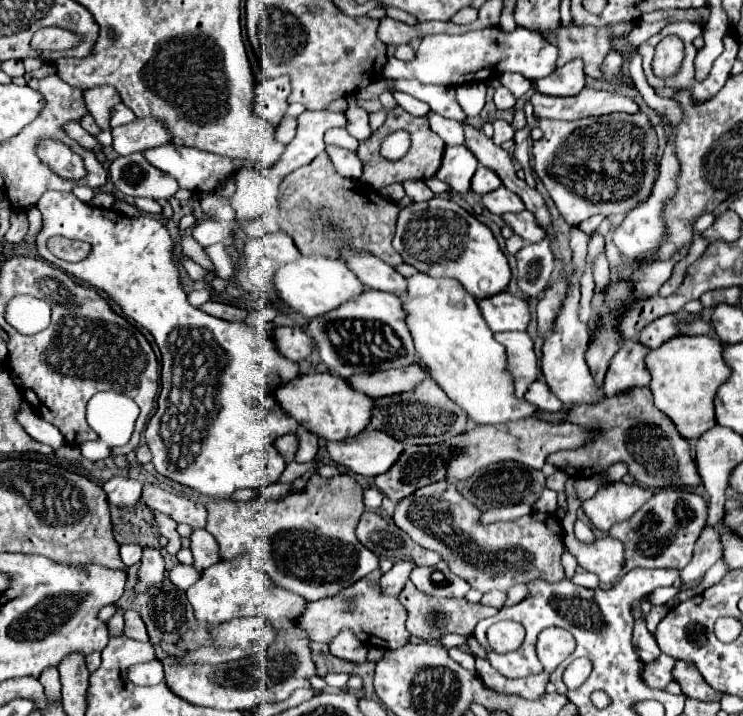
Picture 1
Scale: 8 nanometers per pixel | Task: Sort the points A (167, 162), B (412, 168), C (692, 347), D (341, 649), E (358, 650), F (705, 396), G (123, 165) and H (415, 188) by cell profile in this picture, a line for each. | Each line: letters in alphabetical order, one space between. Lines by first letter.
A
B
C F
D E
G
H

